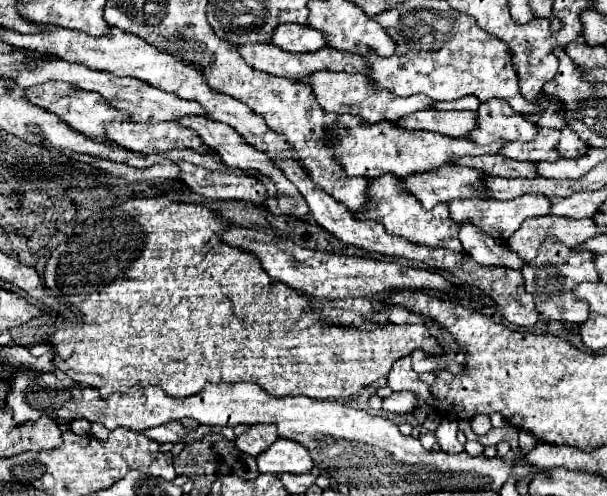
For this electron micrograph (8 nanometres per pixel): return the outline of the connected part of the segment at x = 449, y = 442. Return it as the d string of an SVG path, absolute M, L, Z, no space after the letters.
M450 418L440 420L434 434L438 438L441 450L444 450L444 452L462 452L464 450L464 446L456 440L456 432L458 432L456 420L450 420Z

